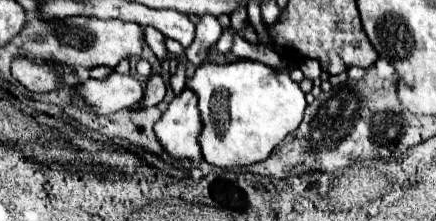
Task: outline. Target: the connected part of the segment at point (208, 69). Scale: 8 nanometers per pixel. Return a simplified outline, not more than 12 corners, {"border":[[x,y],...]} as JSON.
{"border":[[260,61],[204,63],[202,155],[250,165],[300,125],[306,97]]}

